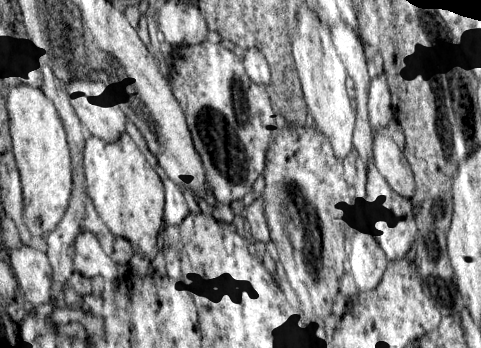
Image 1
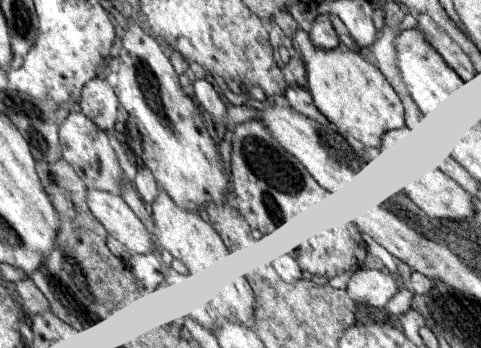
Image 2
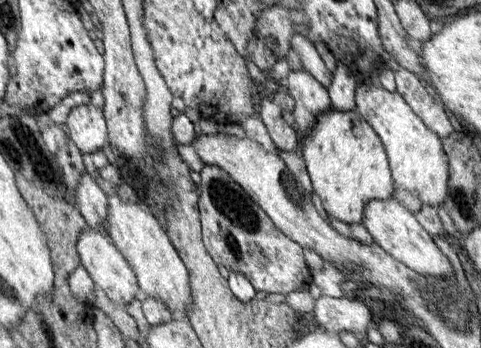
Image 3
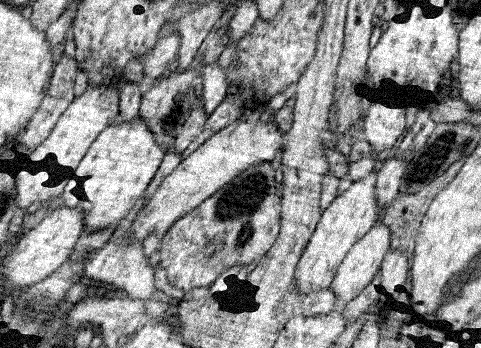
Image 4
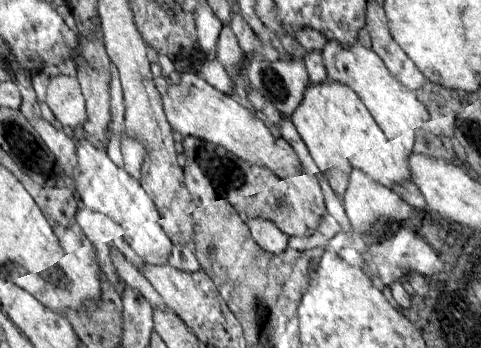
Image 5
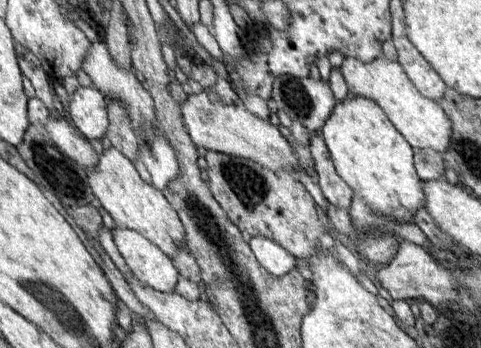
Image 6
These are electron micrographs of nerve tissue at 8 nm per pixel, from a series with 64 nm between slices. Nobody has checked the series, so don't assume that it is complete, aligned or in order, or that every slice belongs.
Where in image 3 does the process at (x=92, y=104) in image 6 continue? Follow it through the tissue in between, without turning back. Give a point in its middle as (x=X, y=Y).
(x=86, y=124)

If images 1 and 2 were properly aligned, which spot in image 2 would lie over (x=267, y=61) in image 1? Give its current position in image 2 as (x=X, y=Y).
(x=278, y=277)

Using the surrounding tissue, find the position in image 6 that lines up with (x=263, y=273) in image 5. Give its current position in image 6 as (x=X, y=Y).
(x=268, y=299)

